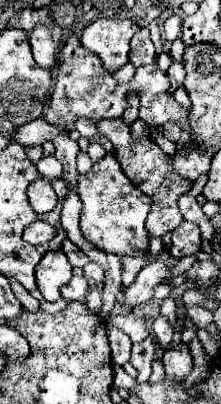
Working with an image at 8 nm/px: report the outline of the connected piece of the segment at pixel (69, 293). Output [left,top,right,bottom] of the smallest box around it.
[61,276,89,302]

